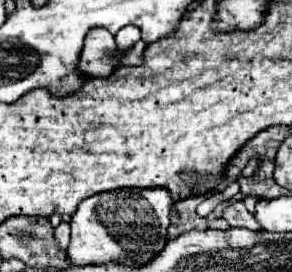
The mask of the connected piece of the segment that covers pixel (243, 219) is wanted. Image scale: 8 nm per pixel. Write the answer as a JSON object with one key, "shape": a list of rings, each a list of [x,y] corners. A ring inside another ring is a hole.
{"shape":[[[242,201],[238,203],[230,203],[226,209],[224,209],[224,215],[222,215],[230,227],[244,227],[244,229],[250,229],[250,231],[260,231],[262,227],[258,225],[258,221],[254,219],[254,215],[248,213],[248,209],[244,207]]]}

